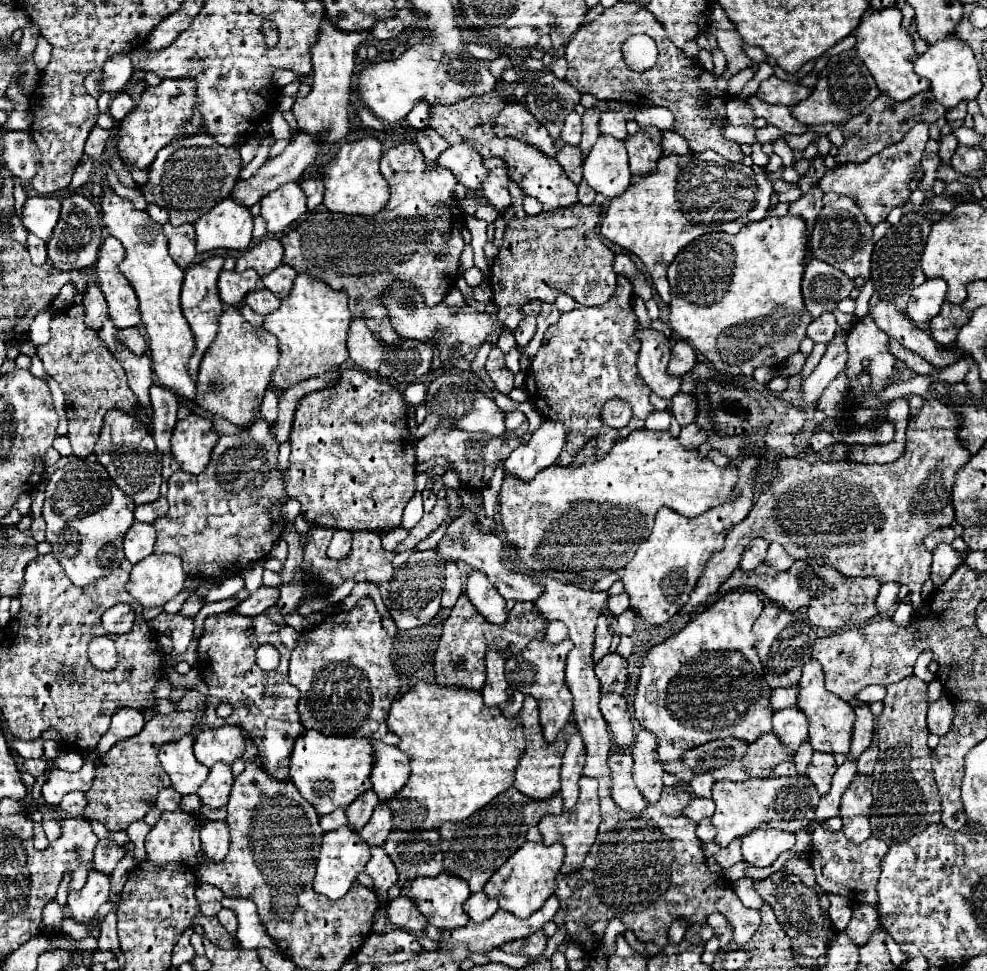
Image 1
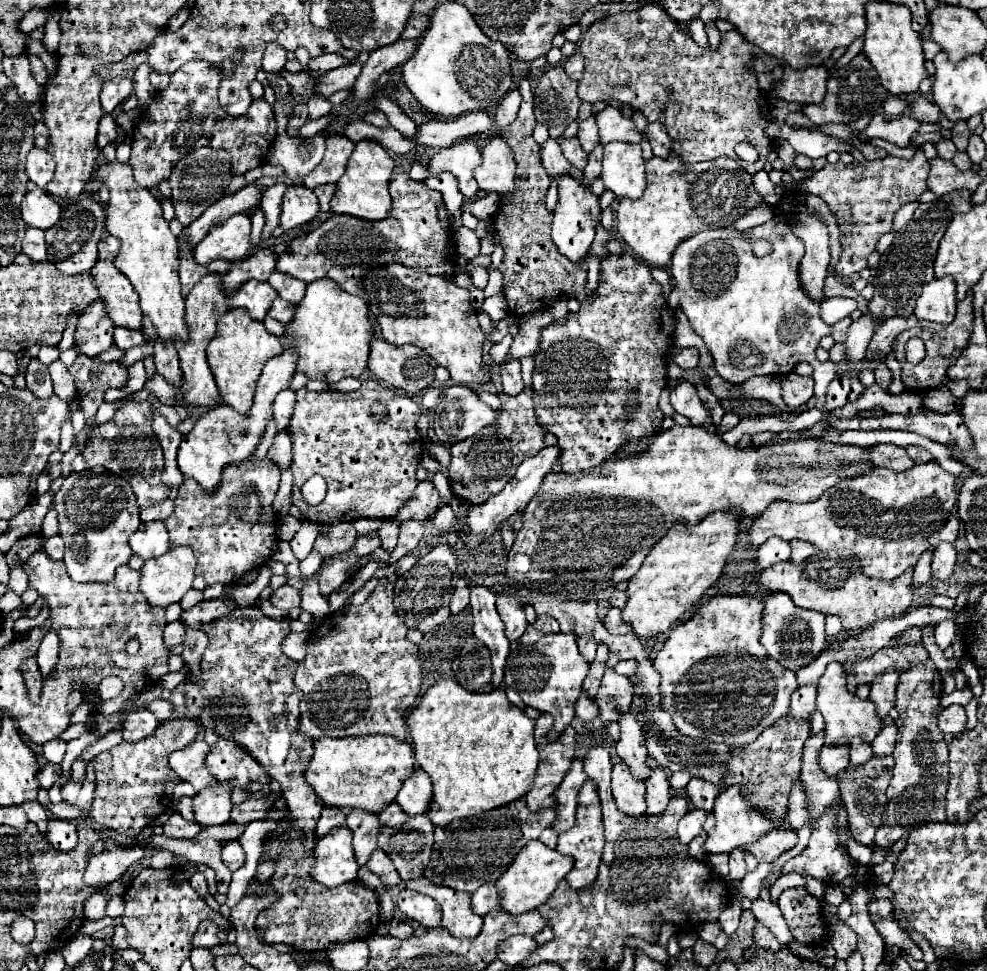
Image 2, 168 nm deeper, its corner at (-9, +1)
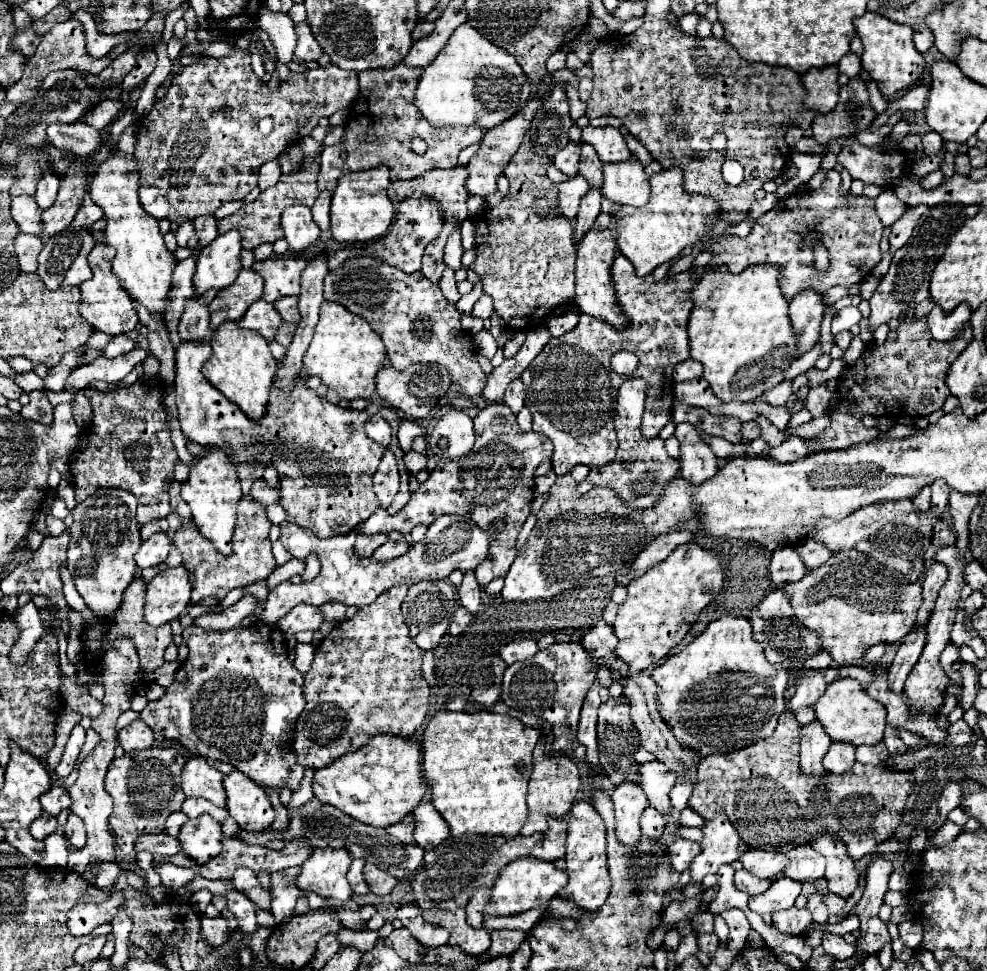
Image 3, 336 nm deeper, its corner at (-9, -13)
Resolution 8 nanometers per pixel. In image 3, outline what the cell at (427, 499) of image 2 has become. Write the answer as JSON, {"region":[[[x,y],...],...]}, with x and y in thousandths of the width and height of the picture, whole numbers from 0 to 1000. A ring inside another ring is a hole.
{"region":[[[494,416],[480,430],[480,459],[468,474],[444,476],[436,486],[436,492],[426,498],[409,521],[405,529],[395,531],[389,521],[385,521],[369,540],[363,542],[367,550],[389,548],[395,550],[403,546],[407,550],[417,548],[419,542],[436,542],[448,529],[466,529],[478,533],[486,544],[494,546],[503,536],[513,536],[513,546],[507,548],[507,556],[496,556],[496,566],[492,577],[482,585],[482,595],[486,604],[492,604],[501,595],[511,595],[517,581],[523,575],[523,556],[529,540],[537,529],[537,519],[541,515],[541,484],[543,480],[559,470],[559,455],[543,445],[529,445],[523,428],[513,416]]]}

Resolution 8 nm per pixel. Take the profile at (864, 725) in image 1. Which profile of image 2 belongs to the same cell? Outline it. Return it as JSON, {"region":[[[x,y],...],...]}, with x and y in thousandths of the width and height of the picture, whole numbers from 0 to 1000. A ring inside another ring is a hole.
{"region":[[[898,690],[896,696],[888,698],[888,702],[881,709],[881,717],[879,721],[888,725],[888,733],[890,737],[896,742],[902,733],[902,729],[906,727],[906,713],[908,713],[908,704],[910,704],[910,694],[908,690]]]}

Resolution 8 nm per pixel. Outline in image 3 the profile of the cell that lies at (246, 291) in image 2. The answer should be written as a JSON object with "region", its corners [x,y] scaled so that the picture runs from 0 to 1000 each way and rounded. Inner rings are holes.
{"region":[[[259,309],[249,319],[249,323],[245,325],[245,330],[241,334],[245,338],[251,338],[251,340],[257,340],[257,342],[265,344],[272,352],[276,352],[278,346],[280,346],[280,340],[286,334],[286,330],[284,330],[284,323],[278,319],[276,313],[267,311],[267,309]]]}

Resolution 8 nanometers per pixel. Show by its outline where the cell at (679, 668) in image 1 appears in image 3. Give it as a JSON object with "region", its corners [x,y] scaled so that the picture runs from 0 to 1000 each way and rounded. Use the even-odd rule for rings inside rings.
{"region":[[[732,634],[707,657],[703,657],[703,661],[661,690],[661,700],[667,706],[665,721],[669,725],[669,737],[675,742],[685,762],[689,766],[697,766],[709,779],[744,774],[782,758],[786,752],[786,742],[796,729],[794,711],[798,698],[800,694],[792,684],[780,684],[776,680],[774,667],[762,657],[762,645],[754,634]]]}

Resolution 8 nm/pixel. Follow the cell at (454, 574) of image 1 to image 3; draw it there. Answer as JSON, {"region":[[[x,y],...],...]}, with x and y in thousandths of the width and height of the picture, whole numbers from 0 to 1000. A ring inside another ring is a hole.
{"region":[[[464,626],[462,632],[460,632],[460,636],[458,636],[458,643],[456,643],[456,647],[454,647],[456,653],[458,653],[458,655],[468,653],[470,647],[476,643],[476,639],[478,639],[478,632],[476,632],[472,626]]]}

